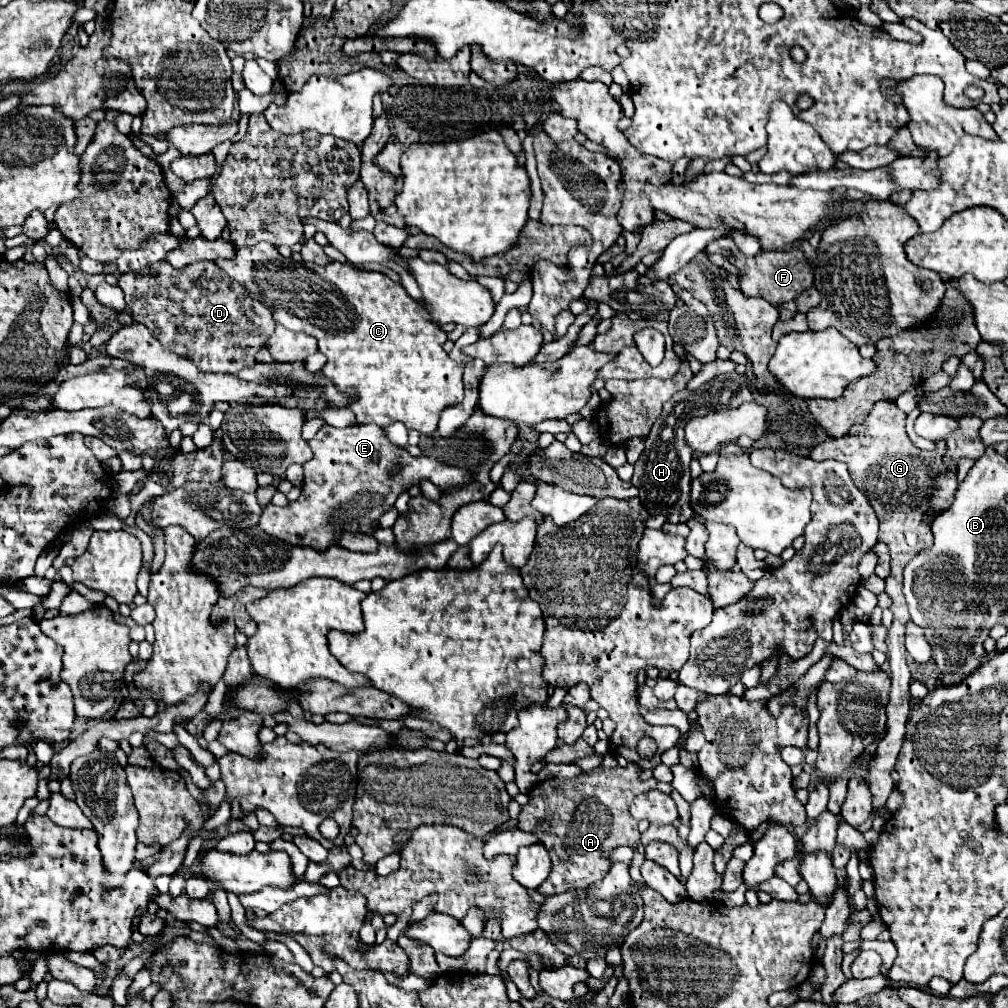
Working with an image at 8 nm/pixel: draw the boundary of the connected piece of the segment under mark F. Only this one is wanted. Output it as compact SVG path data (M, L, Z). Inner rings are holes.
M719 238L717 242L725 256L729 256L729 252L733 252L733 258L729 258L729 260L741 272L741 292L745 296L761 296L779 308L779 304L797 298L803 290L813 286L813 268L807 264L807 260L799 248L787 248L783 252L763 252L757 256L745 256L735 248L733 242L727 242L725 238Z

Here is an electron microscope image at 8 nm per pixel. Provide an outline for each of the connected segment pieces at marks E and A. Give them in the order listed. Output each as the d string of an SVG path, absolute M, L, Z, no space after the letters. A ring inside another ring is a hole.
M323 424L309 446L313 460L303 464L305 482L301 496L283 508L267 504L259 528L287 544L309 546L317 552L337 546L343 532L371 534L373 524L393 508L397 496L421 484L421 480L433 482L441 492L475 480L475 474L467 468L435 468L439 464L433 458L415 458L405 448L393 446L377 424L353 424L343 430Z
M629 762L625 768L615 770L593 770L591 774L583 772L573 780L551 778L535 784L529 792L529 802L523 806L519 816L519 828L533 832L539 818L545 818L553 824L551 832L539 834L539 842L551 854L551 874L537 888L539 894L553 896L567 890L587 888L593 882L605 878L611 870L609 854L619 846L635 848L639 844L637 820L629 814L629 804L635 796L653 790L657 786L655 778L641 780L641 766Z

